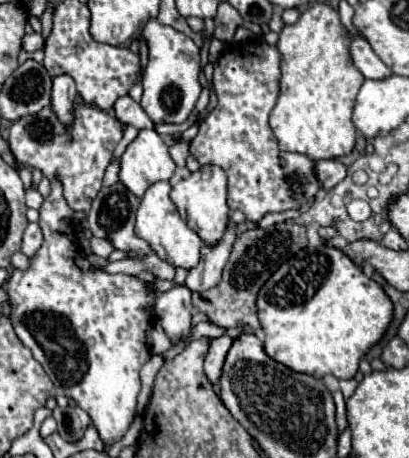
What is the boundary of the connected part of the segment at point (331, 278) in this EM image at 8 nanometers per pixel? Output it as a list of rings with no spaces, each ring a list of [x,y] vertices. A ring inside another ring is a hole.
[[[325,243],[309,245],[285,261],[259,291],[257,309],[261,327],[265,331],[267,355],[293,371],[307,373],[317,379],[325,375],[353,379],[359,369],[359,361],[373,345],[381,341],[393,319],[393,303],[383,287],[369,279],[343,251]]]

